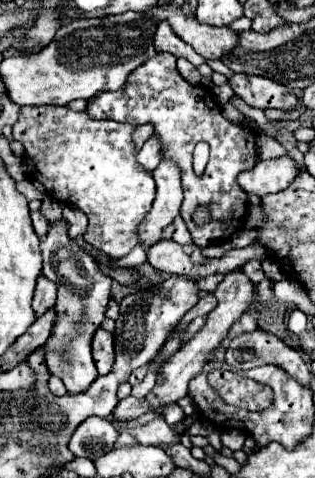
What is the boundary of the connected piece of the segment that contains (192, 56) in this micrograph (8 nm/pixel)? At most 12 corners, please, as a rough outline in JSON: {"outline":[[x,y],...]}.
{"outline":[[159,23],[153,45],[185,57],[193,65],[205,63],[185,41],[181,41],[167,23]]}

